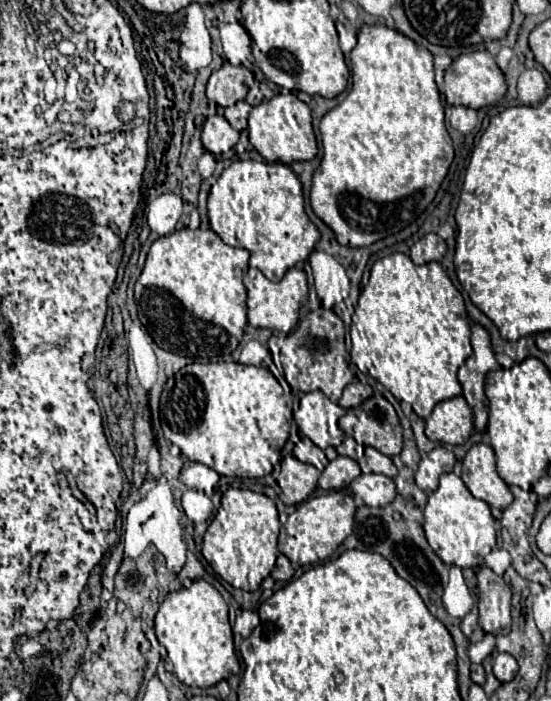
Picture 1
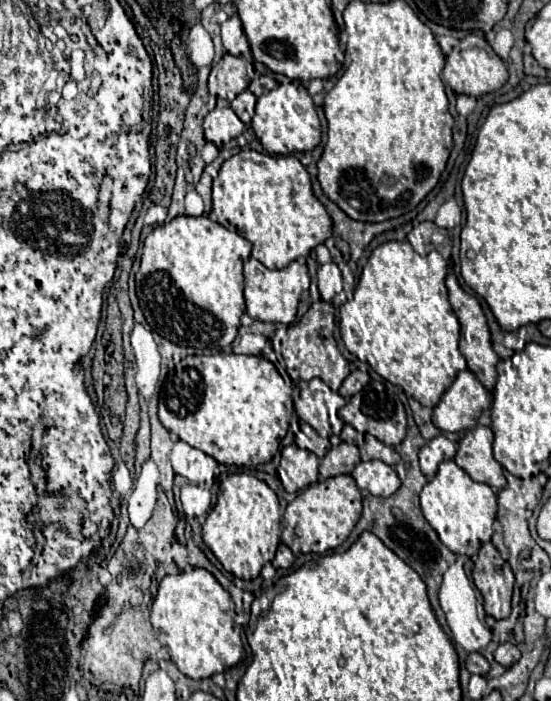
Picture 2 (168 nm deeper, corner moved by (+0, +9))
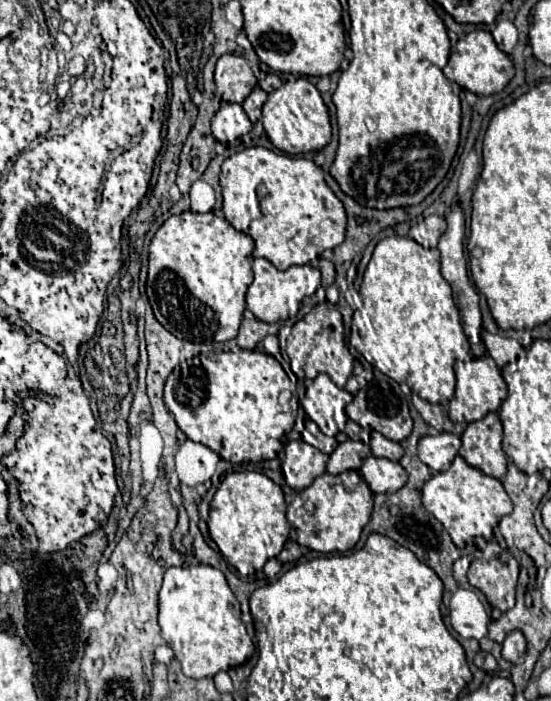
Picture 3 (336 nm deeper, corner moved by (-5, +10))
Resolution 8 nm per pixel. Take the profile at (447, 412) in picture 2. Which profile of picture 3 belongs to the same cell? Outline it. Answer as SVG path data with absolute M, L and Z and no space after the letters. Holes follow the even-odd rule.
M489 354L481 358L473 358L471 362L457 362L455 376L457 376L457 388L455 388L453 400L449 402L449 418L453 422L481 420L485 414L499 410L501 402L507 396L507 384L501 376L501 370Z

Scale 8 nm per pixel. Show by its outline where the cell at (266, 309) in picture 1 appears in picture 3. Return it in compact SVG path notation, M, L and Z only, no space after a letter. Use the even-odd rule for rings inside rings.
M255 258L253 272L255 272L255 280L247 290L247 308L261 322L279 322L279 320L295 318L301 300L311 296L321 284L321 274L313 266L291 266L287 270L277 270L269 260Z

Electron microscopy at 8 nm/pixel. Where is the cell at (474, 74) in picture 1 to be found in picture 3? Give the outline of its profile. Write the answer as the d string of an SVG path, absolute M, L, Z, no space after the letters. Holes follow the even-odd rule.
M473 30L451 48L451 56L449 56L447 66L443 68L443 74L449 80L457 82L463 90L475 92L479 96L491 96L491 94L501 92L509 84L509 80L515 74L515 68L513 68L511 58L497 48L491 32Z

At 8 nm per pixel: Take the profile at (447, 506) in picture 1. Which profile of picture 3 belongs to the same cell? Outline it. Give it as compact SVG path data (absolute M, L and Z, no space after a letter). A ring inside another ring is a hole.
M455 456L449 470L439 472L425 482L423 506L445 526L451 540L461 550L475 546L477 538L483 538L485 542L489 542L493 536L493 528L499 524L503 516L511 514L513 510L513 504L507 492L503 490L501 480L491 478L481 470L469 466L461 456Z

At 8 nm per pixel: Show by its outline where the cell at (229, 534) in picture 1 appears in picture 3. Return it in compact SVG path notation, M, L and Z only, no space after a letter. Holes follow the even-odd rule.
M231 472L223 478L211 500L207 526L225 560L243 576L255 574L269 558L275 558L281 552L285 540L289 538L283 490L265 474Z

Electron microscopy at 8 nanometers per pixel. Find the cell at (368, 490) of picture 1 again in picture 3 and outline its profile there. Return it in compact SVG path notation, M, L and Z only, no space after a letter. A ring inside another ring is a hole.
M369 456L365 460L365 464L361 466L361 474L375 494L379 492L393 494L407 480L407 472L399 462L391 462L391 460L377 458L377 456Z

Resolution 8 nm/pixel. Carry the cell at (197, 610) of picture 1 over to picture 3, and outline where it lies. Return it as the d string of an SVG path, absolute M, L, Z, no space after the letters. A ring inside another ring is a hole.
M207 564L167 568L163 586L159 590L159 626L161 636L173 648L175 658L183 666L183 674L189 678L207 678L215 676L221 670L235 668L243 664L253 652L253 640L249 638L245 624L241 622L241 608L235 594L231 592L223 572Z

